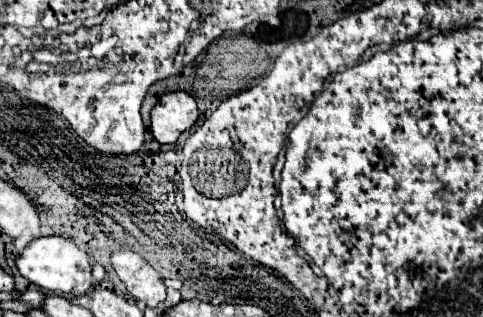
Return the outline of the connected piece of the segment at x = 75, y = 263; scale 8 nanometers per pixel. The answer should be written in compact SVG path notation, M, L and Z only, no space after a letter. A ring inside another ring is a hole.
M38 237L32 243L24 247L24 251L16 257L16 267L30 283L42 287L44 291L54 293L66 293L66 295L82 295L86 293L94 279L92 279L92 267L88 261L88 255L80 251L70 239L66 237Z

